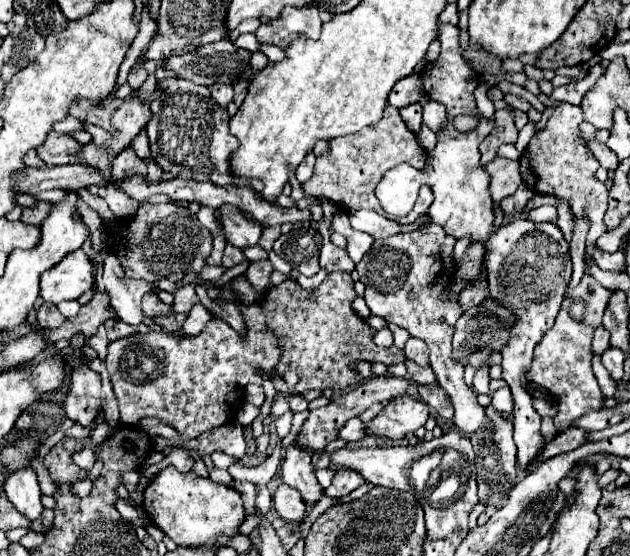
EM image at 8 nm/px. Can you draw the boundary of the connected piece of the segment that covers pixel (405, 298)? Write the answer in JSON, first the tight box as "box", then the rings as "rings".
{"box":[356,222,490,434],"rings":[[[430,222],[430,224],[426,224],[426,226],[422,226],[414,232],[396,234],[396,236],[390,236],[390,238],[384,238],[384,240],[376,240],[374,246],[370,248],[370,252],[356,266],[356,270],[360,274],[360,280],[366,284],[364,298],[366,298],[366,304],[370,308],[370,312],[384,318],[386,322],[398,324],[400,328],[408,330],[410,336],[420,338],[428,344],[428,348],[430,348],[430,366],[438,376],[438,384],[446,390],[446,394],[450,396],[450,400],[454,404],[454,410],[456,410],[454,424],[460,432],[472,434],[476,430],[490,428],[490,418],[486,416],[486,408],[478,404],[474,392],[466,386],[466,382],[462,378],[464,366],[452,360],[452,342],[450,340],[452,340],[452,334],[454,334],[454,324],[460,318],[462,310],[460,310],[456,300],[442,302],[440,294],[450,284],[450,280],[454,278],[454,258],[452,258],[454,242],[456,242],[454,236],[448,236],[446,232],[442,232],[442,228],[438,228],[438,224]]]}

